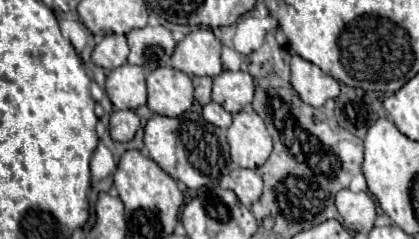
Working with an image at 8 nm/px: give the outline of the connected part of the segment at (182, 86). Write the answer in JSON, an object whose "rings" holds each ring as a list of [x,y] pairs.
{"rings":[[[156,68],[146,76],[148,108],[162,116],[180,116],[194,102],[192,80],[176,68]]]}

